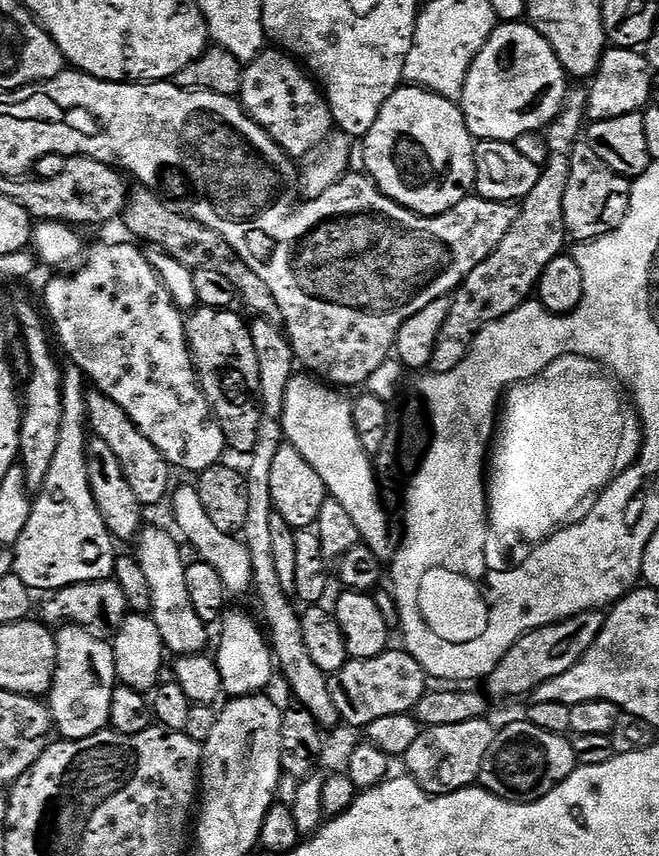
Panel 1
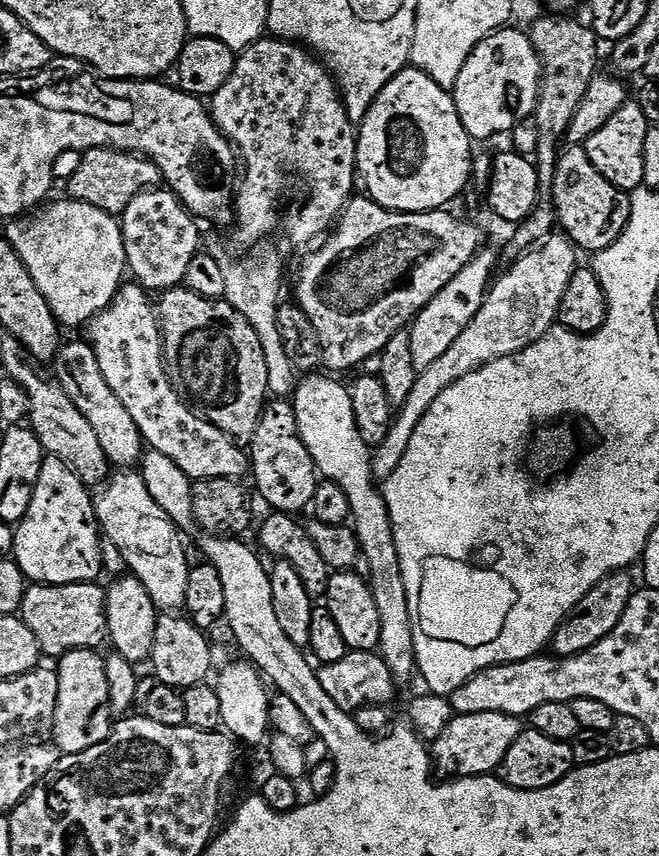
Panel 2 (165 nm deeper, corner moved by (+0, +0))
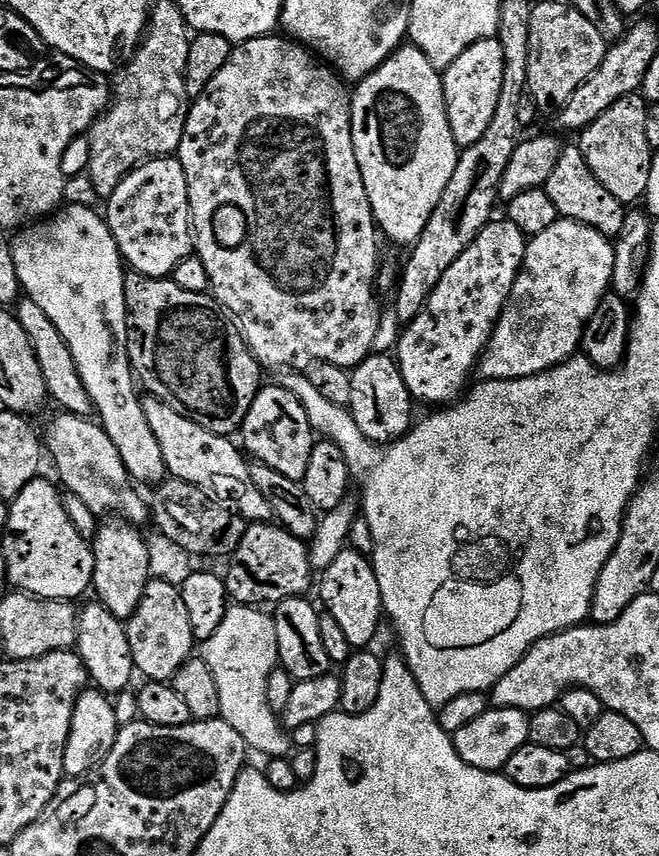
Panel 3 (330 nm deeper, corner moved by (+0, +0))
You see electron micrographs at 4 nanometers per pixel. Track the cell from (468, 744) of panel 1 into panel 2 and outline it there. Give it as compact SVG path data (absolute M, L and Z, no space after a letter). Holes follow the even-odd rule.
M466 714L465 716L453 715L450 726L438 734L438 738L430 744L430 764L433 769L441 772L444 778L463 778L465 776L487 776L495 773L500 767L502 758L506 758L506 750L514 746L516 739L522 731L521 717L510 714Z

